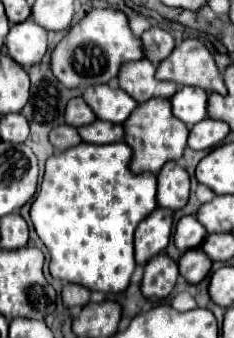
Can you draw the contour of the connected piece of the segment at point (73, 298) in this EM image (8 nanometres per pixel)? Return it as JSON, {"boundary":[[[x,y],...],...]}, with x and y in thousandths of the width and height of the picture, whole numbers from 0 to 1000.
{"boundary":[[[278,840],[261,858],[261,888],[269,905],[312,911],[312,905],[363,905],[380,893],[380,858],[363,846],[338,840]]]}

